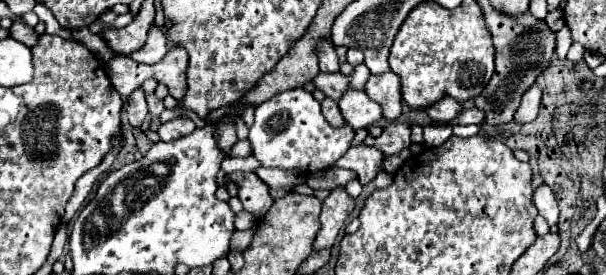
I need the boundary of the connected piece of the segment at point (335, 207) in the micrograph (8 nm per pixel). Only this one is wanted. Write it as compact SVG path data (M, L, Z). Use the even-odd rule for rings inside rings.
M339 186L331 190L331 194L323 200L323 212L321 212L321 230L313 242L313 252L319 252L323 248L331 248L339 230L345 224L345 218L353 210L353 198Z

